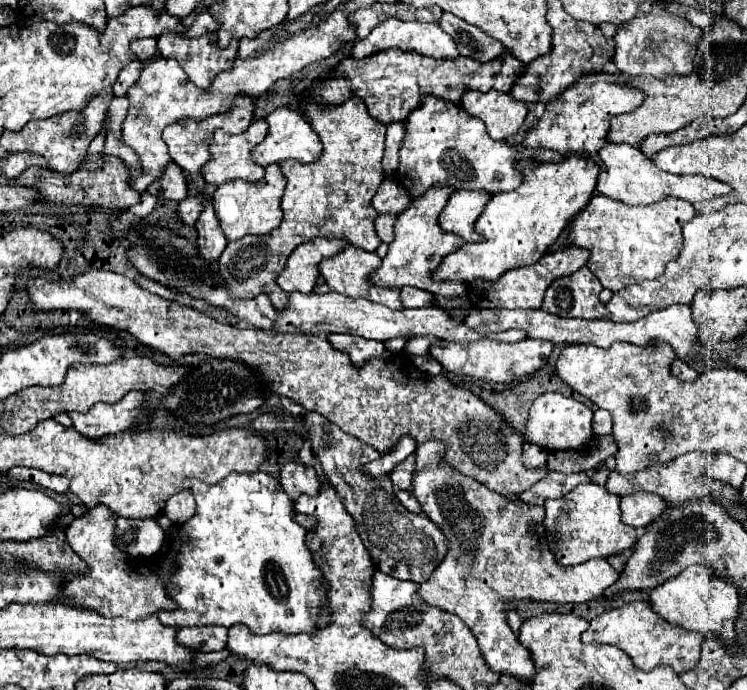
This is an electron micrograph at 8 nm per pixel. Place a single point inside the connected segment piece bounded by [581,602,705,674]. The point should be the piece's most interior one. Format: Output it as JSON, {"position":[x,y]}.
{"position":[634,628]}

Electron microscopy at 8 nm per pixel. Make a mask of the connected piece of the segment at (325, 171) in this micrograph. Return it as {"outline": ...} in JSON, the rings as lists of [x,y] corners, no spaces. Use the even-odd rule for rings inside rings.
{"outline":[[[351,98],[335,108],[319,108],[307,100],[303,102],[303,112],[323,142],[321,158],[313,164],[301,164],[297,160],[281,162],[287,178],[287,188],[281,198],[281,226],[265,236],[245,236],[229,242],[217,268],[233,300],[249,300],[267,294],[273,308],[279,312],[289,304],[289,294],[281,290],[275,280],[285,268],[287,256],[299,244],[319,236],[345,238],[367,252],[375,252],[381,244],[373,228],[377,212],[371,206],[371,198],[383,180],[381,158],[385,150],[385,124],[371,118],[359,98]]]}

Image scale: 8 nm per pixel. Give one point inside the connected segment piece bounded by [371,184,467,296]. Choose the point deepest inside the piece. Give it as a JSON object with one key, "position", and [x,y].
{"position":[420,244]}

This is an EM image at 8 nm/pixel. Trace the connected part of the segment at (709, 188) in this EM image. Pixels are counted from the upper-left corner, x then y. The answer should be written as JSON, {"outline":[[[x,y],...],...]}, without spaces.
{"outline":[[[607,144],[601,152],[599,152],[601,160],[603,160],[603,170],[599,174],[599,182],[597,182],[597,190],[601,194],[605,194],[607,198],[619,200],[623,204],[629,206],[647,206],[651,202],[659,202],[665,200],[667,196],[673,198],[681,198],[685,202],[709,202],[715,196],[727,196],[731,194],[731,186],[713,180],[713,178],[705,178],[705,176],[677,176],[677,174],[669,174],[661,168],[657,168],[649,158],[645,158],[639,148],[633,148],[629,144]]]}

